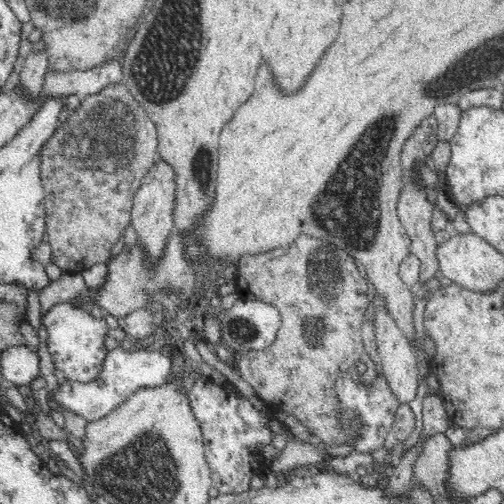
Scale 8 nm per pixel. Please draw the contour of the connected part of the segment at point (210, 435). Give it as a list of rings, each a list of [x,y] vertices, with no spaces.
[[[201,378],[192,384],[188,396],[202,430],[204,454],[210,467],[213,486],[218,489],[219,494],[240,494],[250,490],[250,479],[258,476],[258,470],[262,470],[256,464],[256,458],[260,458],[261,454],[259,446],[268,446],[273,439],[270,416],[258,410],[232,384],[216,386]]]

